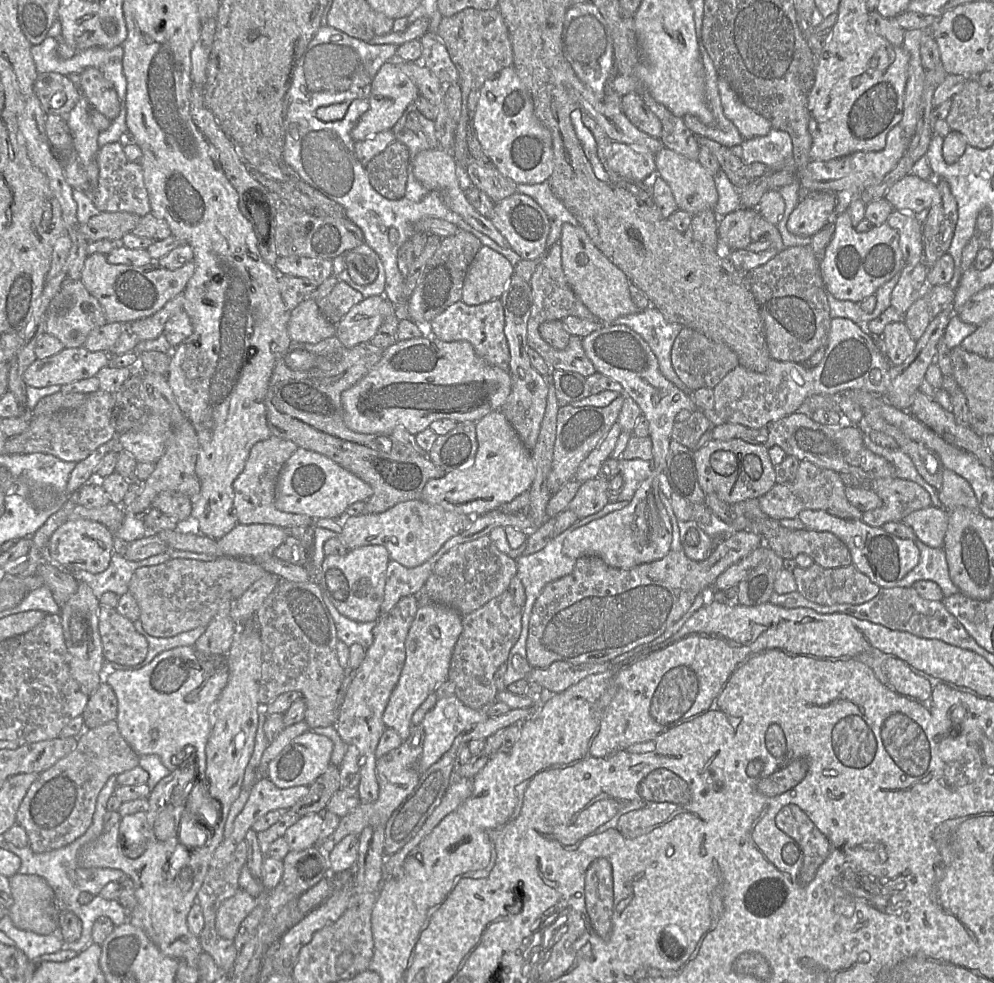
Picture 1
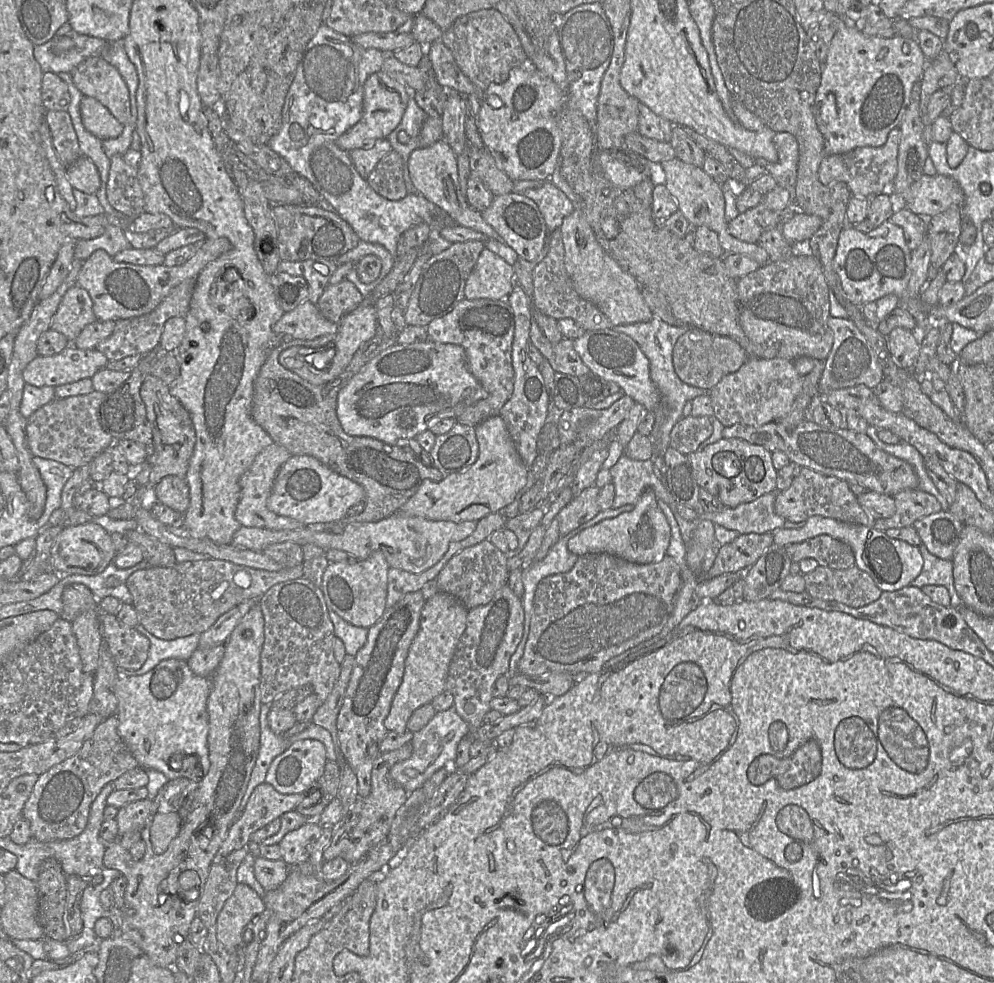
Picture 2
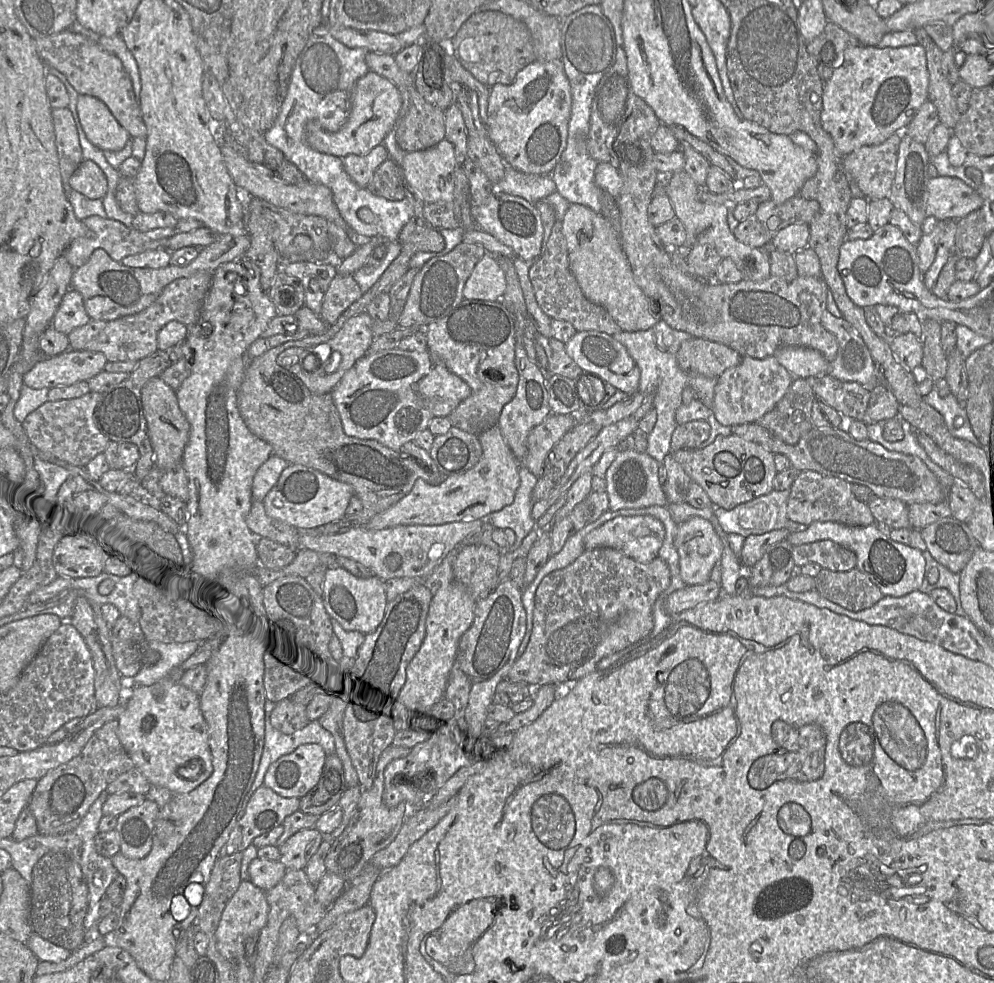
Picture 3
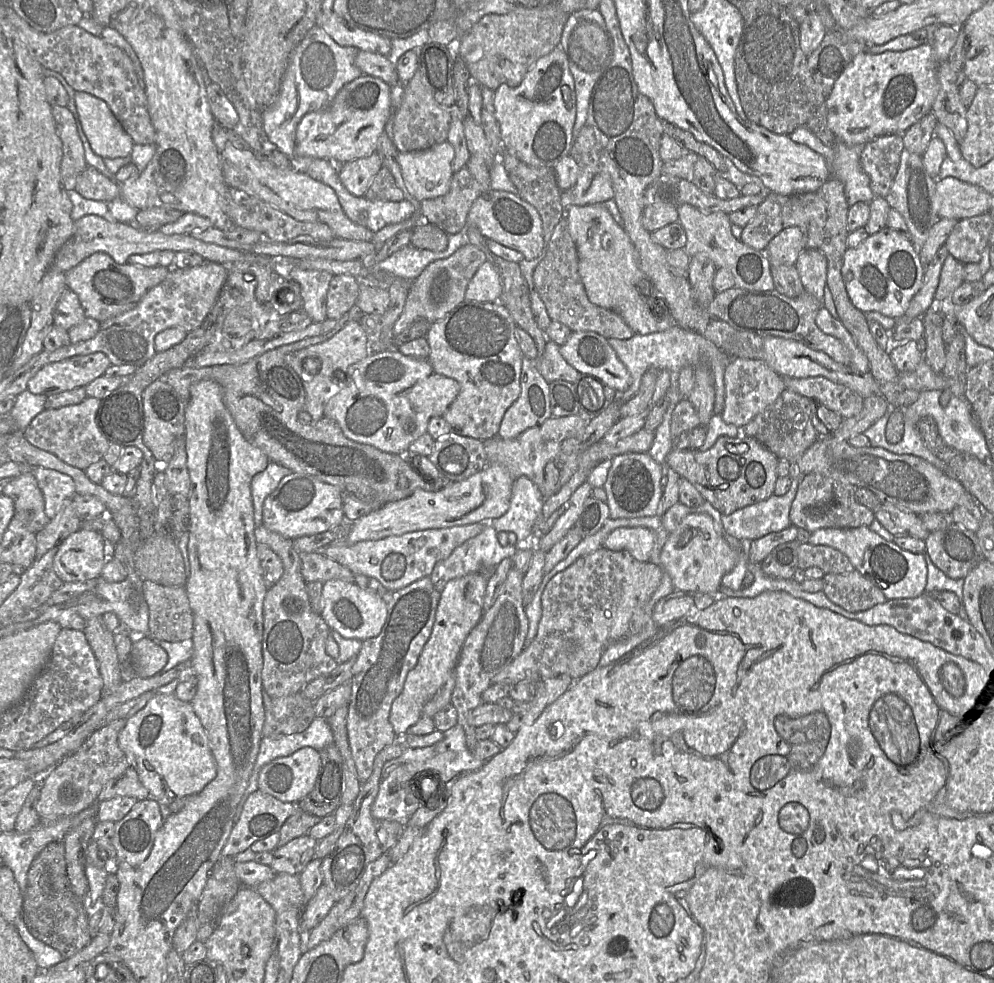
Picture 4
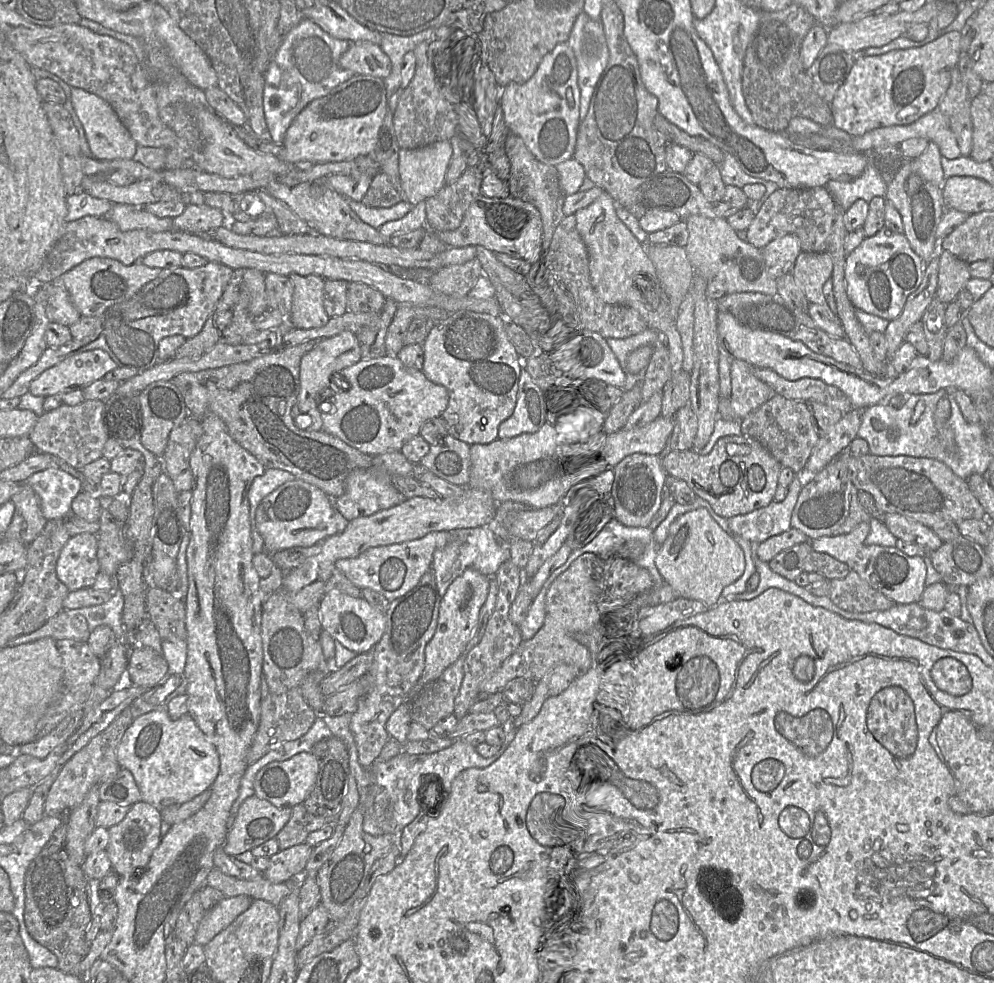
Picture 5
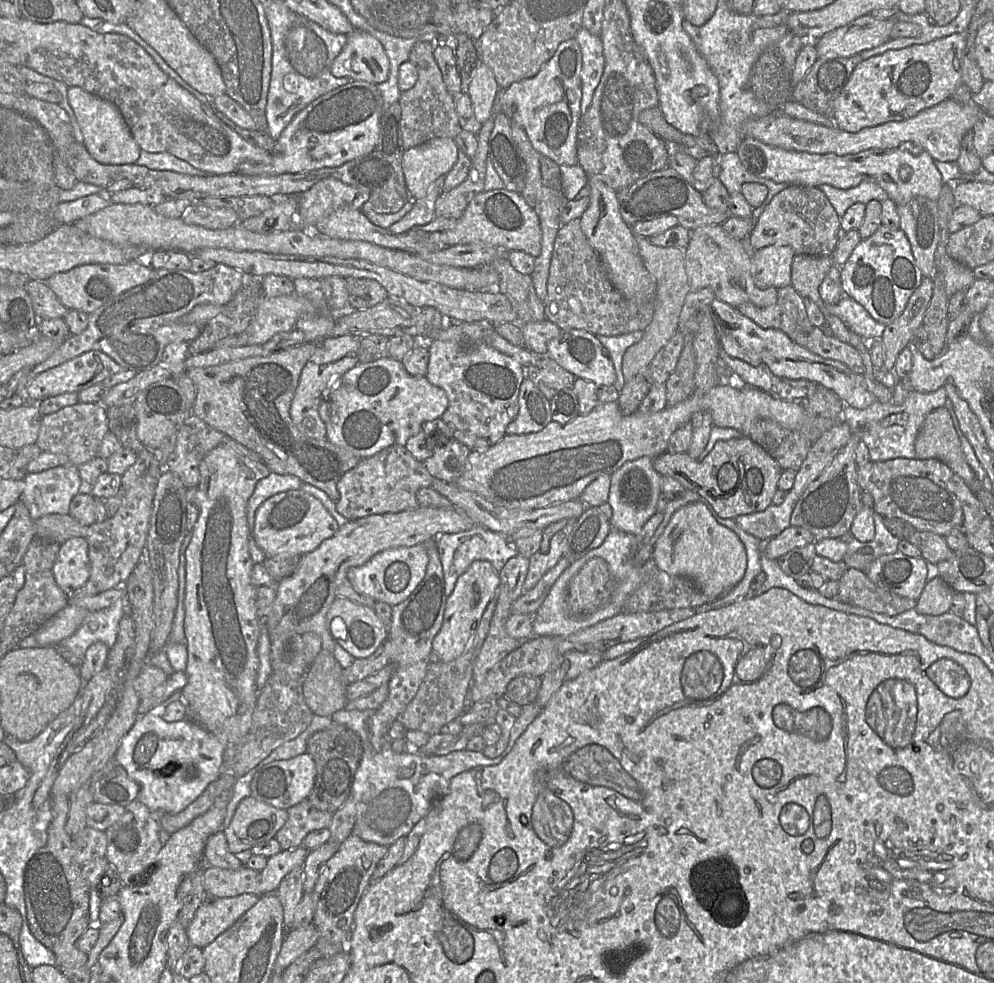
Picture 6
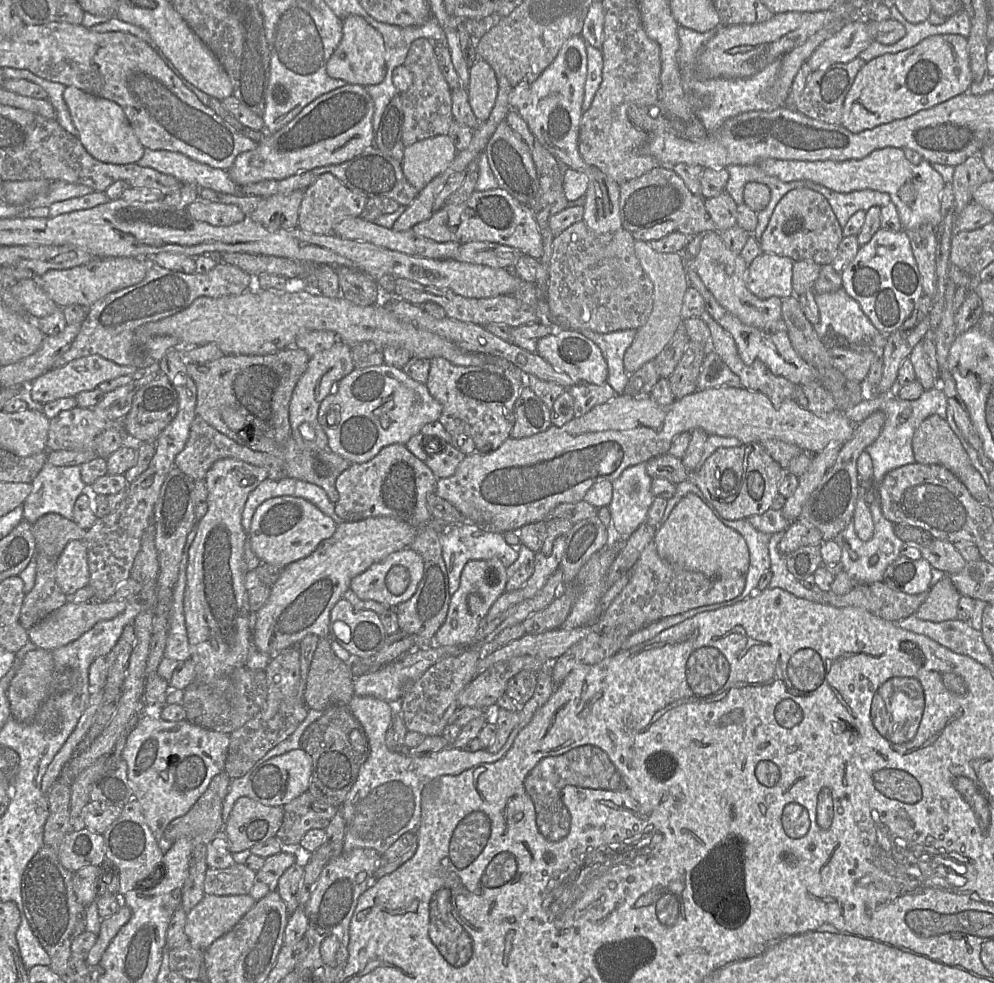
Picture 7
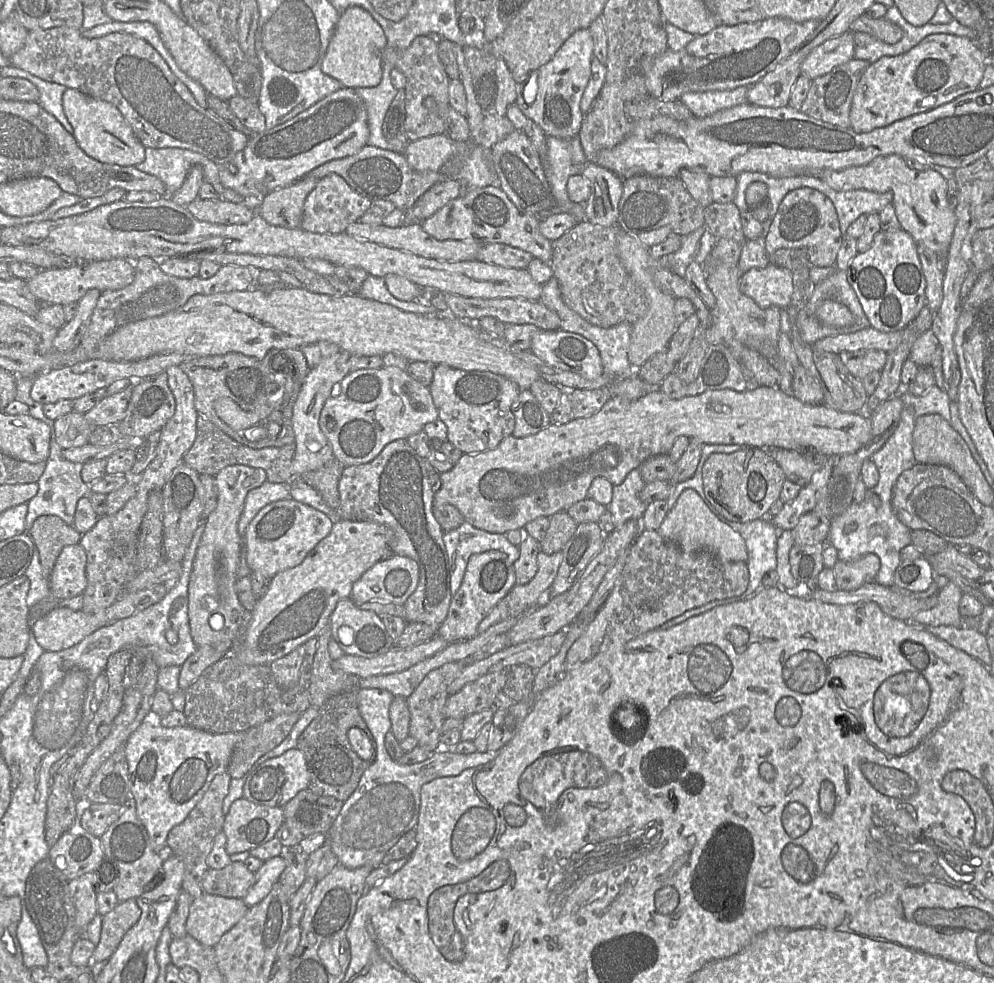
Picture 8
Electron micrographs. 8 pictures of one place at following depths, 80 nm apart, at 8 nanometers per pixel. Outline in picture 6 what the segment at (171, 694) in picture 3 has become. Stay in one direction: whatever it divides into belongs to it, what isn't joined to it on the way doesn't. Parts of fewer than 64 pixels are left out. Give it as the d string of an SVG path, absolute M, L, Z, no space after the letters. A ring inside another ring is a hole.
M157 713L139 716L122 739L115 759L138 783L138 800L160 823L164 814L177 814L192 804L223 770L226 746L213 734L189 719L167 722Z

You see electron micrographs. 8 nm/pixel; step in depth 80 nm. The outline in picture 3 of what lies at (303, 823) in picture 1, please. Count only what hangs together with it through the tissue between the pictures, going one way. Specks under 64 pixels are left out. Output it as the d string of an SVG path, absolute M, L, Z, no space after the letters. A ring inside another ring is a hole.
M315 827L298 831L280 847L279 861L287 869L304 869L310 858L317 852L325 836Z

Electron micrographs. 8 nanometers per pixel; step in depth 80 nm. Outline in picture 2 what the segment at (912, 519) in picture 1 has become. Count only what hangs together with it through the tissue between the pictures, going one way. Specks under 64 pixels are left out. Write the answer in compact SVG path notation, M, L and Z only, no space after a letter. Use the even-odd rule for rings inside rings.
M941 510L914 522L922 543L941 559L952 560L964 524L949 511Z

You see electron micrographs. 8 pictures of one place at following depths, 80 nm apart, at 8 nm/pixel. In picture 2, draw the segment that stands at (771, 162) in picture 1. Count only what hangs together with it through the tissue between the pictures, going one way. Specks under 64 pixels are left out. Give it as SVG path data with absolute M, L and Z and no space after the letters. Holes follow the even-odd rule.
M778 132L775 133L773 141L778 152L777 162L770 163L759 159L754 159L754 162L763 165L766 172L775 178L777 185L794 188L797 181L797 140L788 132Z

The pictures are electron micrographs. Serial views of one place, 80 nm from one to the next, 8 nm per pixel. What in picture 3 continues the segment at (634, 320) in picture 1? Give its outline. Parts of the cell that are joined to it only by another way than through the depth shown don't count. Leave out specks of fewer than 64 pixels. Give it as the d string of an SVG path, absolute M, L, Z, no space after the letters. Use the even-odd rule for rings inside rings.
M659 320L648 330L621 331L612 335L628 351L640 369L640 382L638 392L644 396L653 394L653 408L657 412L657 421L648 435L646 452L659 463L663 463L665 456L671 452L671 438L677 423L676 410L683 404L682 392L684 388L694 389L696 398L711 408L714 399L714 388L718 378L705 377L698 374L688 374L680 369L677 363L677 352L682 342L693 337L689 333L673 329L665 322Z

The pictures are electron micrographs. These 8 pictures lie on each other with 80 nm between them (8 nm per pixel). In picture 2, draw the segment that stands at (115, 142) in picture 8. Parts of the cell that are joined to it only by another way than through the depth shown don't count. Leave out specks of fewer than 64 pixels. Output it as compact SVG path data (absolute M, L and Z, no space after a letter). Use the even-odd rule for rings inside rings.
M82 97L80 113L85 129L101 141L117 138L123 132L123 124L92 97Z

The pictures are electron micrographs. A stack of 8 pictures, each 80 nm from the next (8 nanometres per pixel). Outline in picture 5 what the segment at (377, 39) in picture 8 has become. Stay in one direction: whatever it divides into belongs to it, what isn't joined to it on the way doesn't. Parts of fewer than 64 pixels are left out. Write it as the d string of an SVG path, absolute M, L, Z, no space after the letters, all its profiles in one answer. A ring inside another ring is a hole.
M370 41L350 43L349 49L340 57L339 65L356 75L374 76L383 80L392 69L391 61L381 45Z

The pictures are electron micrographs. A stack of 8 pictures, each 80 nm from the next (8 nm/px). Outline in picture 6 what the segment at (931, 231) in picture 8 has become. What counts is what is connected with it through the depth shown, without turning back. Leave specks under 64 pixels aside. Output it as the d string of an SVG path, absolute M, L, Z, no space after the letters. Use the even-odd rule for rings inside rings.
M745 136L736 151L742 165L750 173L777 183L819 187L823 184L839 189L858 186L862 181L873 181L886 191L896 205L904 205L917 196L938 201L943 186L942 175L935 160L926 151L912 155L900 149L868 149L857 154L814 154L786 150Z

